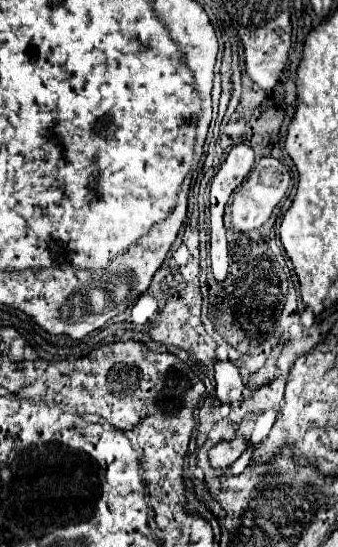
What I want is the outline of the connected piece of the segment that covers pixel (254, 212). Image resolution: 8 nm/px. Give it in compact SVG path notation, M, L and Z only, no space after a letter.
M261 158L255 162L253 170L245 178L245 182L239 186L239 190L233 196L231 204L231 222L239 232L251 232L255 228L261 228L273 214L275 206L285 198L287 188L291 183L291 175L285 166L277 158Z

